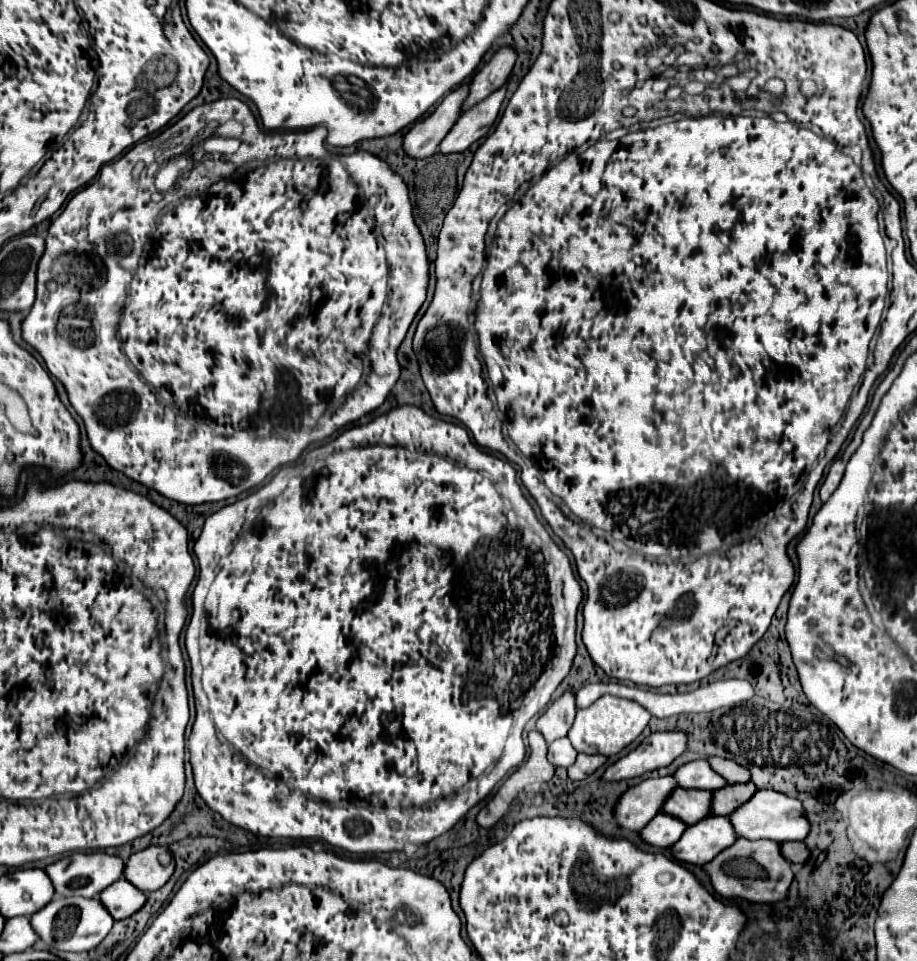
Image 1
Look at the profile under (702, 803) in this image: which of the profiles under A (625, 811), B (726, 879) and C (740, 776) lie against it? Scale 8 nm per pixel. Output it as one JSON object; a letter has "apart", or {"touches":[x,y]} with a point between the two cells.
{"A":{"touches":[667,799]},"B":"apart","C":"apart"}

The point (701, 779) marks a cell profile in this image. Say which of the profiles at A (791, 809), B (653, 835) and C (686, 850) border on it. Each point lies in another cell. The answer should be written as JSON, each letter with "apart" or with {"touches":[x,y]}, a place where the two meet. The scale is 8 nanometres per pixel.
{"A":"apart","B":"apart","C":"apart"}

